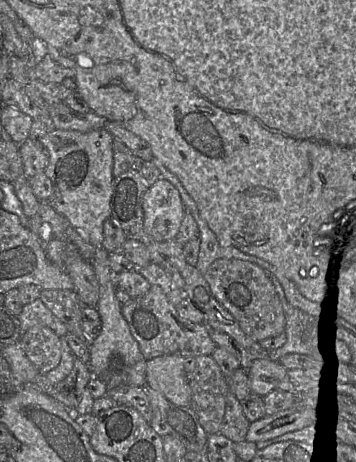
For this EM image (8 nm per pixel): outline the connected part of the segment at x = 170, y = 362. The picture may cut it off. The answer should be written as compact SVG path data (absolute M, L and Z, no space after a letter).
M163 355L146 360L147 384L179 407L191 407L191 390L185 375L185 359Z

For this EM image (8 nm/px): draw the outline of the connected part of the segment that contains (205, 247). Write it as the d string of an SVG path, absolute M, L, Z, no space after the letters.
M198 211L199 217L193 217L199 227L200 232L200 251L198 256L198 261L196 264L196 268L198 271L204 276L208 267L217 259L227 258L227 259L241 259L246 260L252 263L257 264L261 268L265 270L269 270L274 275L277 274L277 269L256 256L247 254L235 248L233 246L223 246L219 243L215 233L209 228L207 222L200 216L200 212Z

